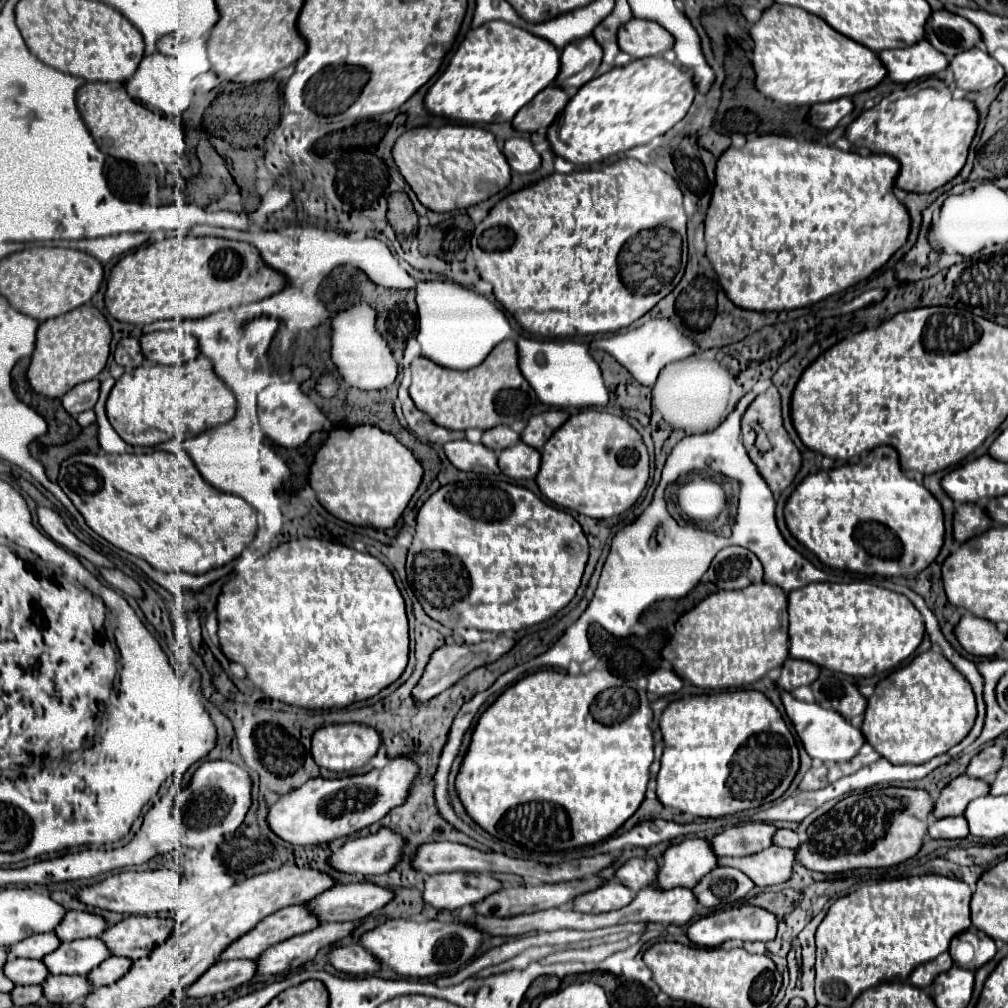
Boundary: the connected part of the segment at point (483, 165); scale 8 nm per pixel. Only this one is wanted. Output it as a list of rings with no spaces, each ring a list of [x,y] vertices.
[[[444,124],[440,128],[414,128],[396,140],[392,156],[418,200],[434,212],[452,212],[480,204],[504,190],[512,178],[512,168],[498,148],[496,136],[480,126]]]

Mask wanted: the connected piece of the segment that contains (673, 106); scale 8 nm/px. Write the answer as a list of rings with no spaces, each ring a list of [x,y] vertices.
[[[662,56],[632,60],[628,66],[618,66],[584,84],[548,128],[548,140],[558,156],[576,166],[602,162],[612,154],[666,134],[688,114],[694,96],[694,78],[680,66],[666,62]]]

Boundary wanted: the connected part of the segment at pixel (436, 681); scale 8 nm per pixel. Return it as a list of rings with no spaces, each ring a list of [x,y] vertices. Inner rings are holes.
[[[498,636],[496,640],[486,640],[486,642],[480,642],[480,644],[472,644],[472,646],[466,646],[466,644],[464,644],[464,646],[446,644],[446,646],[442,646],[442,648],[438,648],[438,650],[432,654],[432,658],[430,658],[430,662],[428,662],[428,666],[426,666],[426,670],[424,670],[424,676],[420,678],[418,686],[414,688],[414,698],[416,698],[418,702],[426,702],[426,700],[434,698],[436,694],[440,694],[440,692],[444,692],[446,688],[450,688],[452,684],[456,684],[462,676],[466,676],[466,674],[472,672],[474,668],[484,666],[484,664],[490,664],[490,662],[496,662],[502,654],[510,652],[512,646],[514,646],[514,640],[512,640],[512,638],[508,638],[508,636]]]

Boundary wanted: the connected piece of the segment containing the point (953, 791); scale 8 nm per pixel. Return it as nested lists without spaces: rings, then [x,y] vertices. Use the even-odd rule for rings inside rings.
[[[958,776],[948,786],[942,788],[940,796],[934,802],[932,816],[936,820],[948,818],[948,816],[960,816],[966,810],[970,800],[974,800],[978,796],[986,796],[988,790],[990,790],[988,784],[982,782],[982,780]]]

